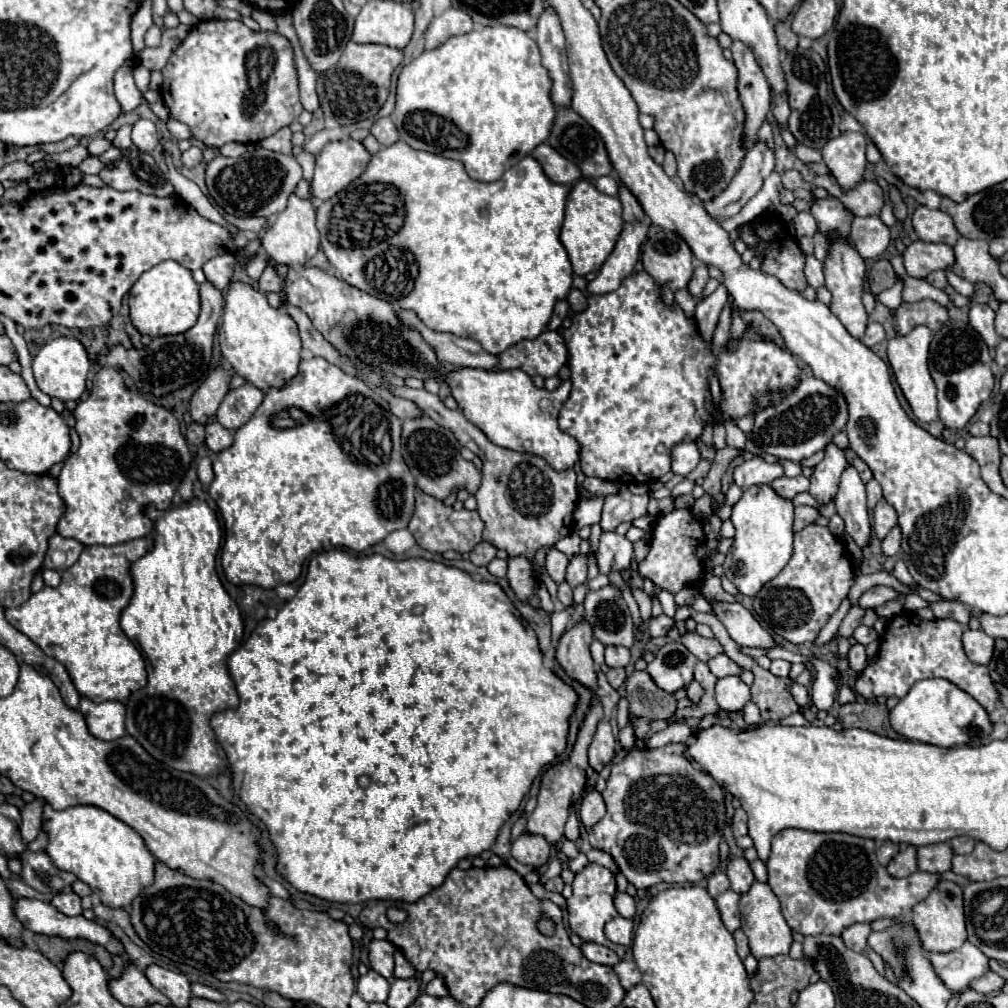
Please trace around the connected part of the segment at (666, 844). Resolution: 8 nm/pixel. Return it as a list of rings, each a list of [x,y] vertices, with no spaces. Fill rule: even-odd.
[[[673,743],[661,749],[631,751],[621,763],[615,763],[603,791],[607,815],[589,831],[591,847],[609,853],[619,871],[637,889],[647,889],[657,883],[697,883],[703,877],[709,877],[719,865],[719,841],[725,825],[725,795],[711,775],[693,769],[693,765],[683,757],[683,751],[685,743]]]

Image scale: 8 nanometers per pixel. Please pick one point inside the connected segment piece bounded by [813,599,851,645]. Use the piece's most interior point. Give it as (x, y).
(828, 631)

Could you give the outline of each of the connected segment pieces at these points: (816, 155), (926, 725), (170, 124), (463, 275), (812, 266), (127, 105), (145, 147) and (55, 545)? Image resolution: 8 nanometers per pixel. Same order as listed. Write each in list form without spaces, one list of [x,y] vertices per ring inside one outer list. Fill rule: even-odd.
[[[805,145],[789,147],[789,151],[791,151],[795,157],[799,157],[801,161],[805,161],[805,163],[817,163],[817,161],[821,161],[821,153],[815,151],[815,149],[811,149],[811,147],[805,147]]]
[[[923,679],[917,681],[911,691],[899,699],[895,709],[889,713],[891,727],[911,739],[939,747],[953,747],[953,745],[983,745],[991,733],[991,721],[987,711],[965,691],[953,685],[947,679]]]
[[[169,119],[167,121],[167,129],[171,131],[171,135],[175,137],[175,139],[193,139],[193,133],[189,131],[189,127],[185,125],[185,123],[179,123],[179,121],[175,121],[175,119]]]
[[[393,143],[389,147],[383,147],[381,151],[377,151],[365,173],[355,179],[349,187],[345,187],[343,191],[339,191],[333,199],[325,201],[319,209],[317,209],[317,229],[321,233],[321,247],[329,259],[329,263],[333,265],[333,269],[337,271],[337,275],[347,281],[349,285],[377,297],[383,299],[387,303],[391,303],[395,309],[409,309],[415,311],[417,317],[433,331],[441,331],[441,333],[453,333],[457,337],[469,337],[481,343],[481,347],[485,347],[485,351],[499,355],[505,349],[509,349],[513,343],[519,343],[521,339],[535,339],[537,335],[541,335],[541,331],[547,329],[547,323],[551,319],[553,313],[553,305],[559,299],[565,299],[569,289],[571,289],[571,279],[573,279],[573,269],[571,269],[571,261],[567,257],[565,247],[559,241],[559,231],[561,231],[561,223],[563,223],[563,207],[565,207],[565,197],[569,193],[569,185],[559,185],[553,183],[545,177],[541,165],[533,159],[533,157],[525,157],[521,159],[517,165],[513,165],[509,171],[505,171],[505,175],[499,181],[493,183],[481,183],[471,179],[463,165],[459,161],[453,159],[445,159],[441,155],[433,155],[427,151],[417,151],[413,147],[409,147],[407,143]],[[373,183],[389,183],[395,185],[401,191],[401,197],[405,195],[403,203],[405,203],[405,217],[401,225],[381,225],[381,211],[365,211],[363,203],[359,201],[359,187],[363,185],[373,185]]]
[[[807,255],[805,259],[807,259],[805,261],[805,277],[807,277],[807,283],[811,287],[815,287],[815,289],[817,287],[823,287],[825,285],[825,279],[823,279],[823,263],[817,261],[811,255]]]
[[[125,65],[117,71],[117,75],[115,75],[115,97],[121,103],[123,113],[131,113],[133,109],[137,109],[139,105],[145,103],[143,95],[135,87],[131,65]]]
[[[139,119],[133,125],[133,133],[131,133],[133,145],[145,153],[151,153],[153,147],[157,145],[157,131],[155,125],[149,119]]]
[[[53,535],[53,537],[49,539],[49,551],[55,551],[55,549],[65,551],[67,561],[65,561],[65,565],[61,565],[61,567],[67,569],[67,567],[71,567],[71,565],[79,559],[79,555],[81,555],[81,551],[83,551],[83,545],[77,543],[75,539],[67,539],[67,537],[61,537],[61,535]]]

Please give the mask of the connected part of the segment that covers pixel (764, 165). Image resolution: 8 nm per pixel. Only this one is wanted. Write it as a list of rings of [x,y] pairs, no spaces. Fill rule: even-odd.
[[[757,139],[753,147],[749,147],[741,169],[729,187],[709,203],[705,203],[705,211],[713,215],[713,219],[723,221],[741,211],[741,207],[761,189],[763,179],[775,169],[775,153],[767,147],[765,141]]]

